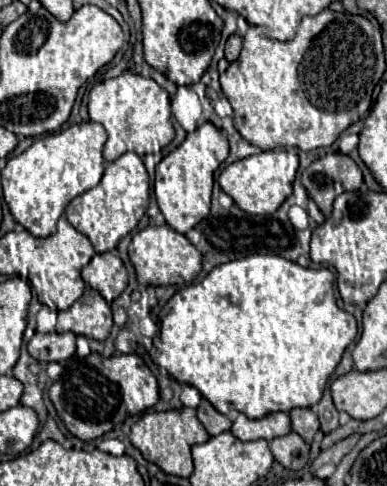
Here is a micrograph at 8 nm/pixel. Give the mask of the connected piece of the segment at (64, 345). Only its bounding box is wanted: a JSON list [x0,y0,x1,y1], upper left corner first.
[27,332,75,362]

